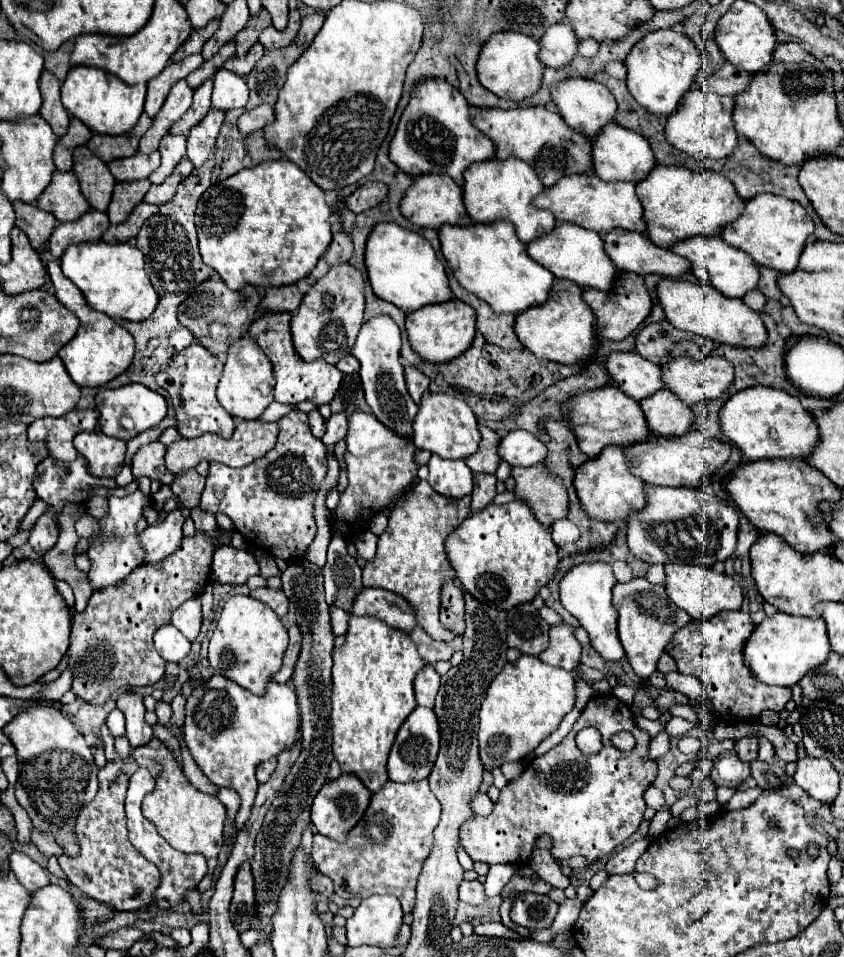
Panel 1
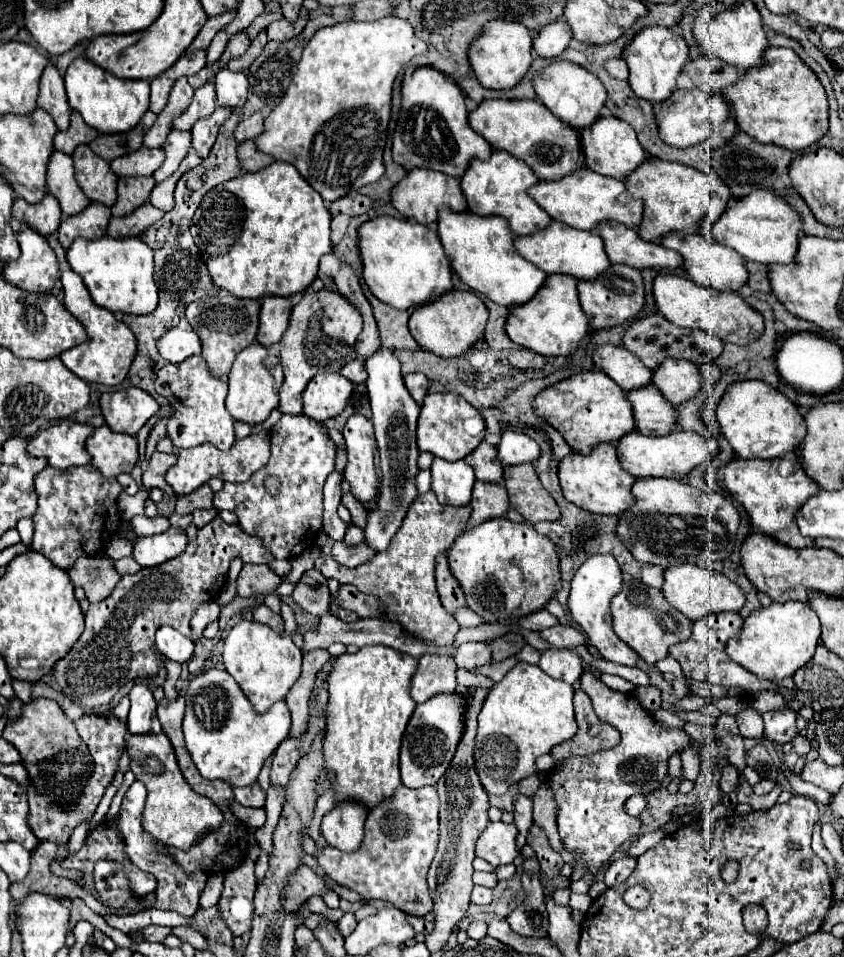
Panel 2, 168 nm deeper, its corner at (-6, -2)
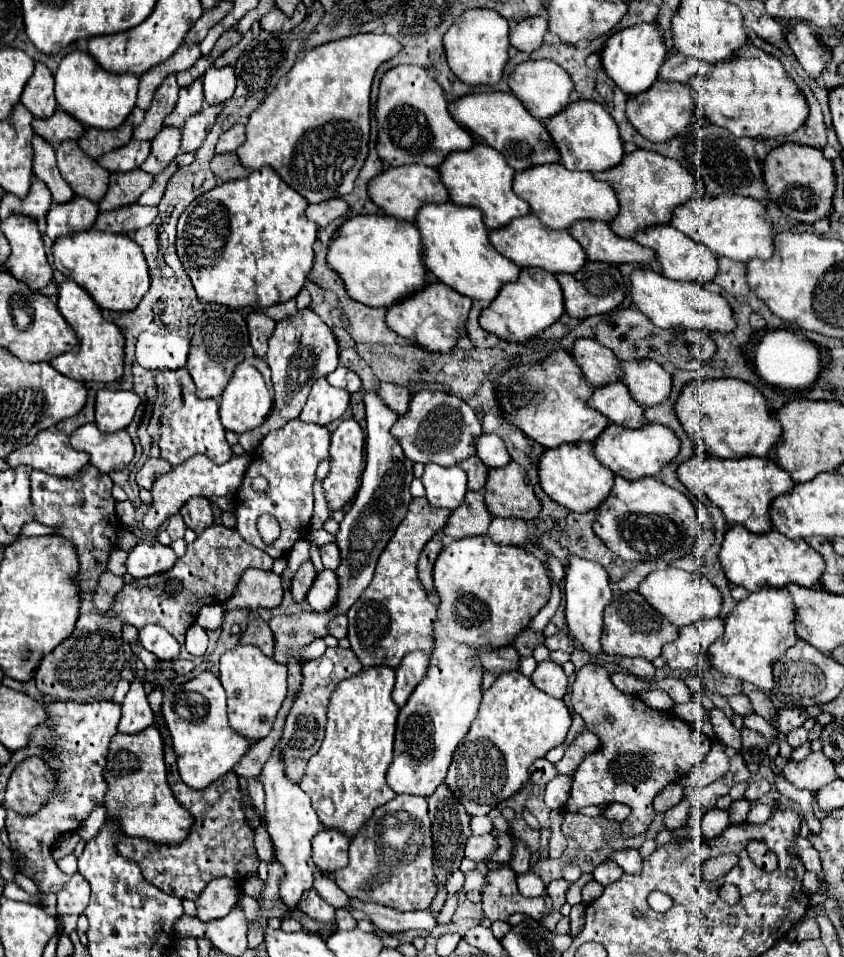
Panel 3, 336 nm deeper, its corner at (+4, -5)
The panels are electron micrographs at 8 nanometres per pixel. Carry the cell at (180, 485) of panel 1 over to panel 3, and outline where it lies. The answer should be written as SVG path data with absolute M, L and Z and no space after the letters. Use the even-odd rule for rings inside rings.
M192 497L182 509L180 515L184 517L184 523L188 529L192 529L196 535L200 535L206 527L214 523L214 513L210 507L210 501L204 497Z

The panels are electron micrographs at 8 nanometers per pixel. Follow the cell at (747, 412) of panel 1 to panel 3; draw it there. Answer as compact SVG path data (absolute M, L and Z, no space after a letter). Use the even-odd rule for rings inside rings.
M740 379L690 381L682 387L674 411L688 437L722 459L766 457L782 433L782 425L774 419L764 395Z

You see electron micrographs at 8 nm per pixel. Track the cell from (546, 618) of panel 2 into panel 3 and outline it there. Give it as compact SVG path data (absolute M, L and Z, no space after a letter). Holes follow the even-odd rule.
M422 651L408 653L402 659L400 667L396 669L396 685L394 685L394 691L392 691L392 701L398 707L404 707L404 703L408 701L412 689L426 675L428 659L430 659L430 653L422 653Z

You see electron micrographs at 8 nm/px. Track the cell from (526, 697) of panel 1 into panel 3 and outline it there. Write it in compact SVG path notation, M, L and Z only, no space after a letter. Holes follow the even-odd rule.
M520 671L502 673L496 677L494 685L484 691L478 715L472 721L470 731L464 737L464 743L460 743L460 747L454 751L454 759L452 759L452 765L446 775L446 785L450 787L450 791L454 791L456 799L460 799L460 803L464 805L468 815L472 815L472 817L488 815L498 803L510 799L528 783L528 779L530 779L528 769L536 759L546 757L546 753L550 749L564 743L570 723L572 723L572 717L562 699L554 699L554 697L542 693Z

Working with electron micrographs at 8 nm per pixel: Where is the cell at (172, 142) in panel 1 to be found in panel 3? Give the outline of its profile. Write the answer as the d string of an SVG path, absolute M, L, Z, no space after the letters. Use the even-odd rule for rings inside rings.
M164 127L152 139L152 151L148 159L140 165L140 169L150 175L158 175L166 165L170 165L172 159L180 153L180 135L182 135L180 129Z

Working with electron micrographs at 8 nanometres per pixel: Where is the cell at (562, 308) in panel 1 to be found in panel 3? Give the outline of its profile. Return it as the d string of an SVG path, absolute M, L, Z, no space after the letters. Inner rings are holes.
M536 267L522 269L514 283L508 283L500 289L496 299L482 309L480 327L498 335L500 339L512 343L524 343L536 337L540 331L550 327L564 313L564 297L556 277L548 271L540 271Z

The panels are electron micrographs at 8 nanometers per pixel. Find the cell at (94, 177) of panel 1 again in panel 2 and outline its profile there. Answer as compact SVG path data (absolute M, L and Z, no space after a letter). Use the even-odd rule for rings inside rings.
M78 146L72 154L76 180L84 194L92 202L112 206L116 202L116 174L110 170L110 164L96 156L88 146Z

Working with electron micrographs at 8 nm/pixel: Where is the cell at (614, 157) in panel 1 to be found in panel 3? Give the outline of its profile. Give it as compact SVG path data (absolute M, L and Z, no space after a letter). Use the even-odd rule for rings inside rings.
M576 99L574 103L568 103L568 107L564 107L564 111L560 111L560 115L554 115L552 119L544 119L542 123L548 129L548 133L552 135L552 141L560 153L560 163L566 169L598 173L598 171L612 169L614 165L618 165L622 161L624 147L622 147L622 139L616 131L616 123L608 115L608 111L604 111L604 107L600 107L600 103Z

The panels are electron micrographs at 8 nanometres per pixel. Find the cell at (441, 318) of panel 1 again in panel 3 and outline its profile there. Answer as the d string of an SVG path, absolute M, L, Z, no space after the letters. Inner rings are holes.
M432 283L416 291L416 295L410 295L408 299L402 299L400 303L388 307L386 323L394 333L412 341L418 347L424 347L428 351L448 353L458 341L458 325L466 323L470 307L472 307L470 297L460 295L458 291L454 291L444 283Z

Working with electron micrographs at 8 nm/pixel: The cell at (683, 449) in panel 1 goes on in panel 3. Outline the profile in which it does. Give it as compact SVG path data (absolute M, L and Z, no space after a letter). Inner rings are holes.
M646 423L640 429L624 429L622 425L608 425L592 445L594 445L594 457L604 467L608 467L614 475L620 475L630 481L648 475L658 475L658 471L668 461L672 461L680 449L680 441L674 435L674 431L658 423Z

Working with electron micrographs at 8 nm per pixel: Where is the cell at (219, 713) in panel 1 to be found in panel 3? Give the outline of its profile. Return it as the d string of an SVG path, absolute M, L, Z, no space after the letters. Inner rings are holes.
M200 673L182 685L166 685L162 713L172 735L178 775L192 789L208 787L212 781L226 775L252 745L250 739L240 737L228 725L226 693L214 673Z

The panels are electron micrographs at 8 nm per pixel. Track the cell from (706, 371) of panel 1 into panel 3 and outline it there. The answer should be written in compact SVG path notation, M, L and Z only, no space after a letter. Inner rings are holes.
M640 359L632 363L620 363L620 367L624 367L624 379L620 381L640 405L658 405L670 395L672 377L658 363Z

